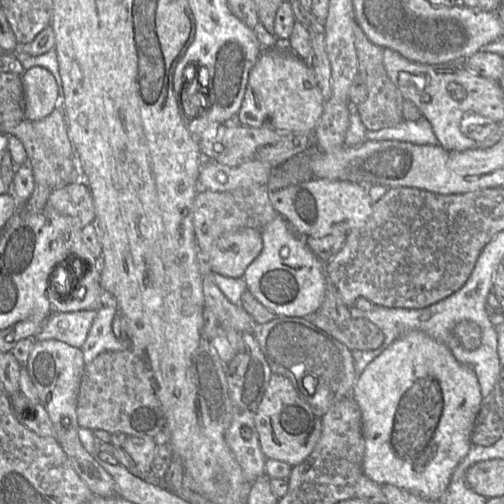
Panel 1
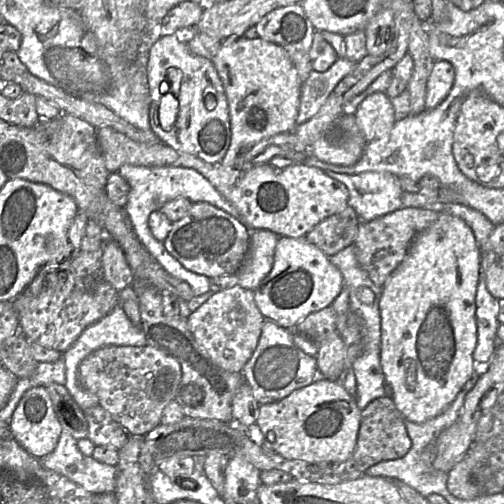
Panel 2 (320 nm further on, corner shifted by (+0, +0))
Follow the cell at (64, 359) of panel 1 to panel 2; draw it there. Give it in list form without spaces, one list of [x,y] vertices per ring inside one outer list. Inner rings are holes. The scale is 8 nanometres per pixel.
[[[46,386],[28,389],[10,421],[12,437],[32,456],[43,458],[56,448],[62,426]]]

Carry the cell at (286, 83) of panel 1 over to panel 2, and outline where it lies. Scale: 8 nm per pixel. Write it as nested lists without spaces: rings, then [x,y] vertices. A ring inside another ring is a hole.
[[[244,35],[228,37],[212,60],[223,82],[231,120],[231,144],[220,162],[224,167],[239,163],[241,154],[252,145],[277,134],[294,131],[301,102],[302,82],[288,53],[281,46],[261,38],[248,39]]]

